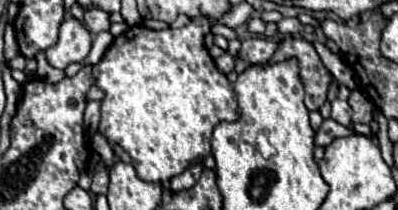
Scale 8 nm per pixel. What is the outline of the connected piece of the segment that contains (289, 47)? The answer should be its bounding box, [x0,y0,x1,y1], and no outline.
[268,39,334,111]

